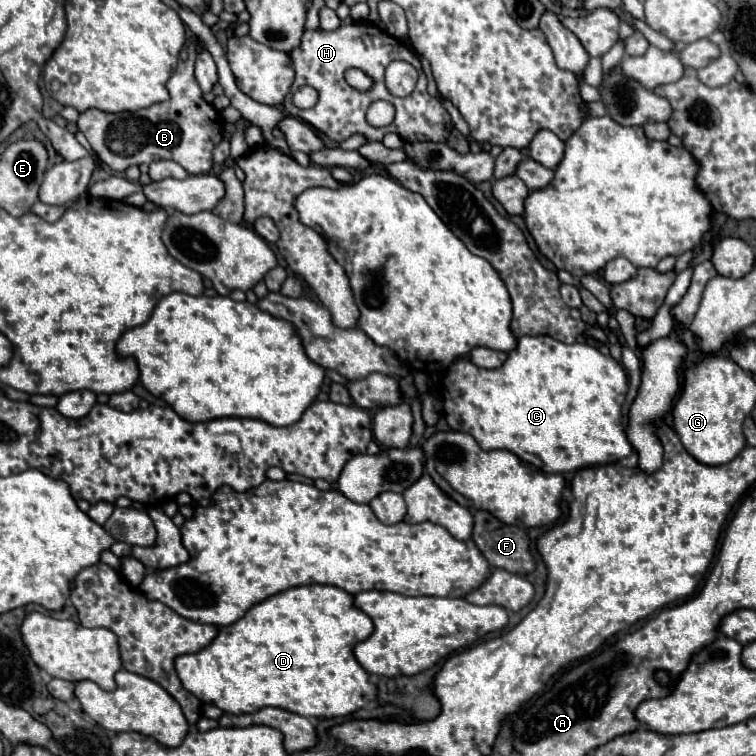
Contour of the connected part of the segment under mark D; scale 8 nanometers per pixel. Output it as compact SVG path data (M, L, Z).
M333 585L291 587L253 605L235 625L219 629L219 635L199 653L175 659L183 687L203 703L219 707L223 713L255 713L263 707L279 707L303 717L345 717L375 699L377 687L369 683L369 673L357 663L353 647L373 633L373 621L353 605L353 597Z

